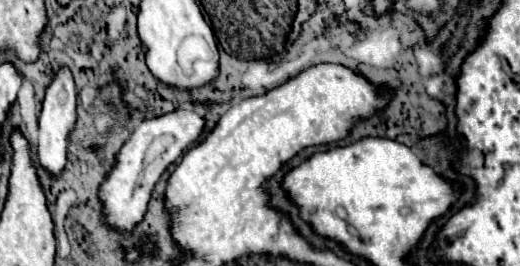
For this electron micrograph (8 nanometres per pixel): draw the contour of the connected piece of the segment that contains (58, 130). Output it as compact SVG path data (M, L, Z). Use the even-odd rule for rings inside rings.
M61 66L53 80L47 84L45 90L45 100L43 100L43 108L41 108L41 116L39 116L39 144L37 144L37 154L39 154L39 162L53 174L61 174L63 166L65 166L65 156L67 156L67 136L75 124L75 84L73 84L73 76L71 70L67 66Z

